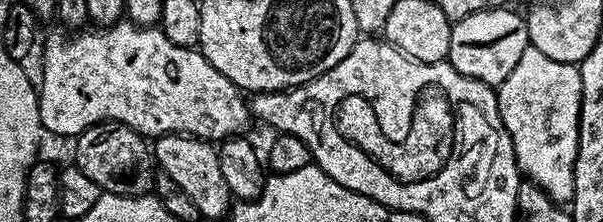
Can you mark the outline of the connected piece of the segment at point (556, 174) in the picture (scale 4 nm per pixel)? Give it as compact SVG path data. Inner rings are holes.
M529 47L524 49L524 54L520 56L520 61L516 64L516 69L512 69L512 73L508 73L508 77L497 88L498 104L500 105L500 117L504 121L504 129L508 129L508 133L512 137L512 149L516 153L516 161L518 162L518 170L529 182L536 184L540 189L544 189L544 193L548 193L548 197L554 203L559 205L570 205L574 201L574 166L576 165L576 153L578 152L578 130L580 129L580 105L582 104L582 72L573 63L565 63L564 61L552 61L552 57L544 57L544 53L540 53L540 49Z

